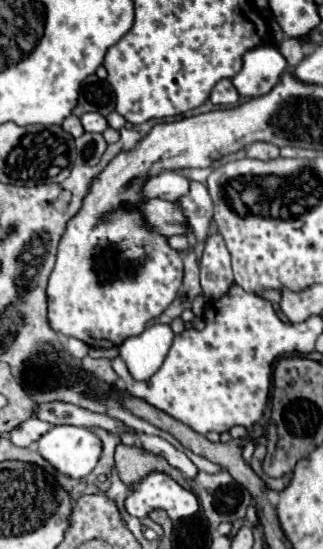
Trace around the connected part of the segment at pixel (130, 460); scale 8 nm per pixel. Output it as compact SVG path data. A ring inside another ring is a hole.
M120 444L116 448L116 464L118 464L118 476L126 486L134 486L134 484L142 482L150 472L164 472L170 478L178 480L178 484L182 488L186 488L186 490L190 488L190 484L184 480L184 476L176 468L172 468L164 458L148 454L136 446L130 448L130 446Z

